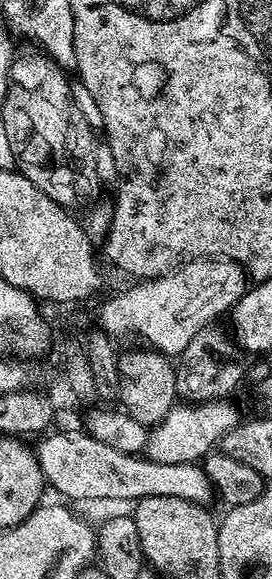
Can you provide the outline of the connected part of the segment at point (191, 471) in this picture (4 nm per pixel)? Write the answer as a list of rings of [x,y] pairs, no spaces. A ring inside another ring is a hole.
[[[51,431],[40,441],[43,442],[36,444],[34,450],[43,472],[43,480],[50,488],[52,485],[61,496],[68,497],[63,498],[68,502],[111,500],[134,503],[142,497],[165,495],[204,507],[212,504],[212,485],[202,464],[157,463],[134,453],[117,451],[117,447],[109,447],[109,443],[101,443],[86,432]]]

